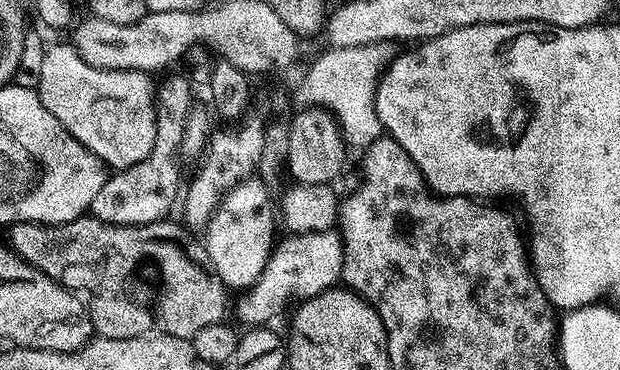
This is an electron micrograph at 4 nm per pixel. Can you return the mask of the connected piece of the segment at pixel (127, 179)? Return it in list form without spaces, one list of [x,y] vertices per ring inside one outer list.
[[[164,74],[163,80],[154,84],[155,89],[155,144],[151,155],[143,163],[132,167],[126,167],[123,171],[115,171],[108,174],[105,185],[97,189],[97,197],[93,197],[93,205],[89,208],[90,214],[101,222],[112,223],[115,226],[149,226],[158,224],[171,211],[171,206],[176,206],[181,195],[181,183],[179,187],[179,167],[171,158],[175,150],[183,143],[187,135],[187,114],[191,111],[191,91],[193,84],[186,74],[180,75]]]

